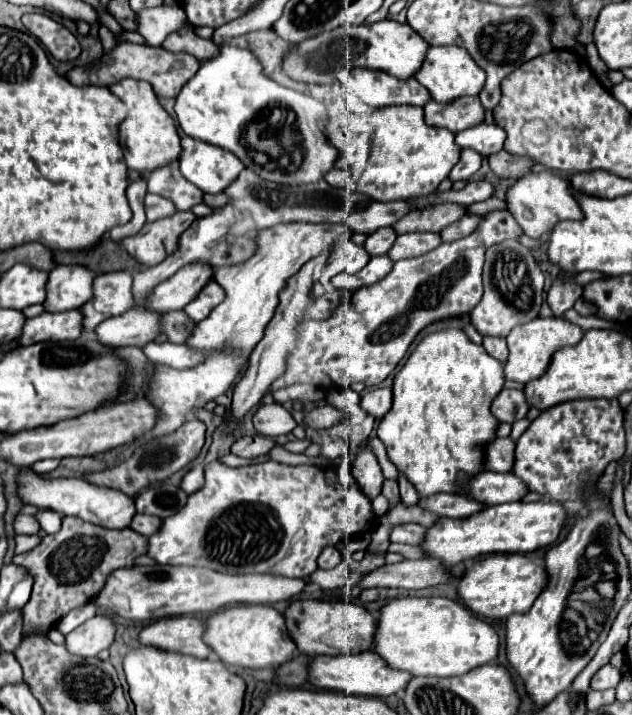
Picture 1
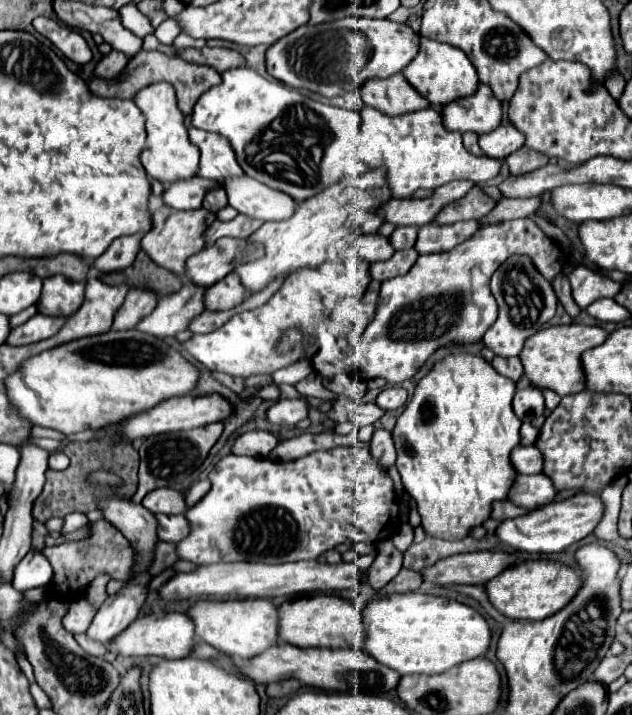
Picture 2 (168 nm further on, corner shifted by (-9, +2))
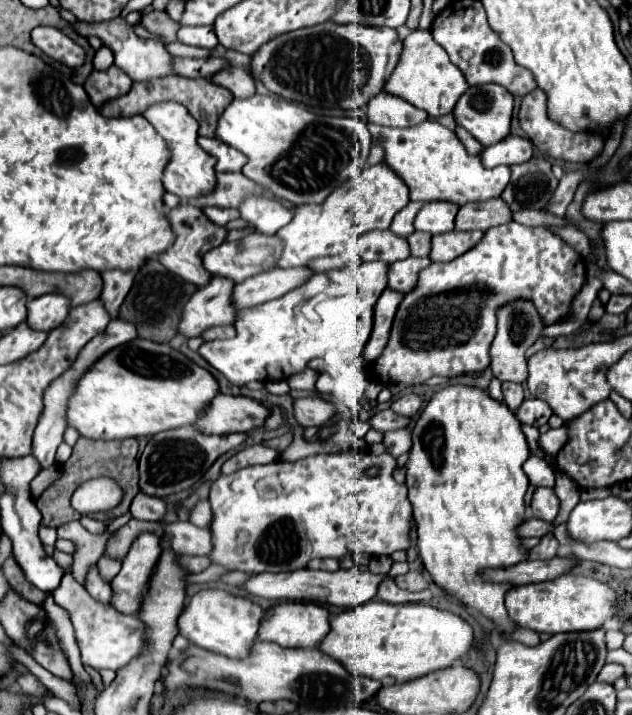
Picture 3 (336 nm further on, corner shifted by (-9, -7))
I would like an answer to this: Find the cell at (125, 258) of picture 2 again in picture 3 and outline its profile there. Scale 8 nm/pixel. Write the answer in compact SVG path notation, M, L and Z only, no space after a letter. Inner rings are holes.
M114 268L114 270L100 272L100 276L102 276L102 282L104 282L100 300L108 308L110 316L116 318L118 316L118 308L120 308L122 300L126 298L126 294L128 294L128 290L132 286L134 270L118 270L118 268Z

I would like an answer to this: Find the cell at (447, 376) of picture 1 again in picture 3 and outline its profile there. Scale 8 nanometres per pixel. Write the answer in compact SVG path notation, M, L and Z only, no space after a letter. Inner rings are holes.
M454 384L438 390L422 408L412 428L412 448L406 462L406 486L408 500L414 508L418 524L418 550L420 560L432 580L458 602L478 610L486 616L496 630L510 632L514 622L504 608L504 594L508 584L484 582L478 576L482 568L502 568L526 558L526 550L520 546L516 526L524 520L524 494L528 490L528 476L522 470L524 460L530 456L522 424L514 412L482 388Z

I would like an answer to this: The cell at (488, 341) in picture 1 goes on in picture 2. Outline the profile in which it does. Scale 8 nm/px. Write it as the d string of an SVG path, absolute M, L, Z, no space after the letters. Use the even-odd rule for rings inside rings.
M494 357L492 365L494 365L494 369L496 369L500 375L504 375L504 377L508 377L508 379L514 379L514 381L518 381L518 379L522 377L522 373L524 373L524 367L522 367L522 363L520 363L518 357L514 357L514 359Z

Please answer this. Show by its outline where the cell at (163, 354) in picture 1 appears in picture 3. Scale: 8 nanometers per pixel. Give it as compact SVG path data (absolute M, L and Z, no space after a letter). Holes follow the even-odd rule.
M364 262L360 266L312 274L306 284L288 294L238 312L234 322L236 336L230 340L204 342L198 354L236 386L246 386L254 380L288 380L292 374L302 372L312 358L322 358L326 350L342 348L346 342L348 354L362 356L362 348L372 330L372 308L386 288L386 268L386 264ZM306 302L314 302L310 318L302 312Z

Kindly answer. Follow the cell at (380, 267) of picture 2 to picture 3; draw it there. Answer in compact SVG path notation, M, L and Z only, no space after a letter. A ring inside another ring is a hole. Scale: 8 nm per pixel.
M410 256L406 260L390 264L390 268L388 268L388 288L398 290L398 292L408 292L410 288L414 288L418 272L422 268L426 268L428 264L430 264L428 258L416 258L416 256Z

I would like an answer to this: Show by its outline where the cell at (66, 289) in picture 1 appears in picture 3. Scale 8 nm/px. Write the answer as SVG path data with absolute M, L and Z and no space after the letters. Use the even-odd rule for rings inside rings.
M50 292L30 300L26 322L34 330L50 332L68 318L68 312L70 312L70 300L60 292Z

